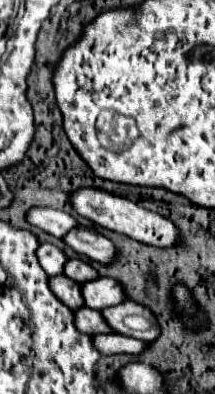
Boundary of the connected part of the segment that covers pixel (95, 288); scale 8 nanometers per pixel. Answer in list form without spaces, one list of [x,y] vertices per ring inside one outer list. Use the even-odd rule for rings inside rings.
[[[97,278],[81,284],[81,294],[85,298],[85,306],[93,310],[103,310],[115,304],[121,304],[125,300],[125,292],[121,284],[113,278]]]

